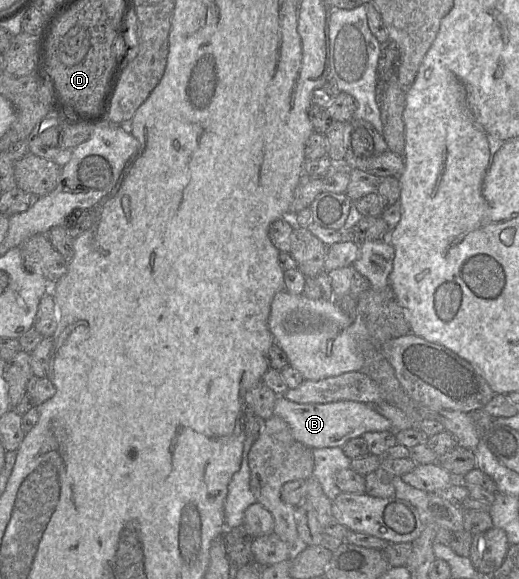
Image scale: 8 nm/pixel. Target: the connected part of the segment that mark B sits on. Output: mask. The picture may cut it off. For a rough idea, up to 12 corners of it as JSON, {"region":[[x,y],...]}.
{"region":[[277,396],[274,415],[310,448],[341,447],[393,431],[370,404],[297,403]]}

